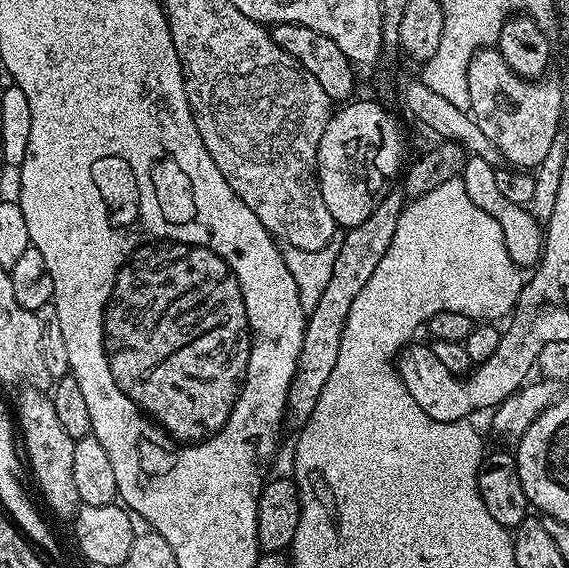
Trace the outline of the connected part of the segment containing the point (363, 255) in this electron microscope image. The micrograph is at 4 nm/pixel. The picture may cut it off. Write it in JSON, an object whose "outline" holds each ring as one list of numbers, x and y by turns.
{"outline":[[392,189,388,191,386,197,377,205,377,209,373,209,368,220,363,221,361,225,350,228,344,234,347,236,343,240,341,240,342,238,338,240,331,276,317,301,317,305,310,308,307,315,307,328,303,330,301,353,297,357,297,369,291,382,291,389,288,392,287,410,292,416,294,414,299,415,303,411,310,411,309,413,311,413,316,410,319,394,322,393,324,385,333,373,333,365,337,365,337,357,341,349,343,329,347,322,349,309,353,305,357,293,361,293,361,289,365,289,365,285,369,285,369,277,373,277,373,269,377,269,377,265,381,265,381,257,385,257,385,253,389,253,389,241,393,241,393,233,397,233,397,221,401,217,404,206,405,196,402,190]]}

